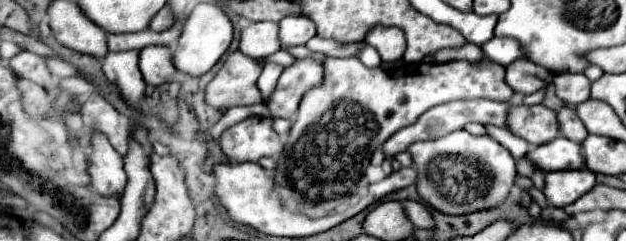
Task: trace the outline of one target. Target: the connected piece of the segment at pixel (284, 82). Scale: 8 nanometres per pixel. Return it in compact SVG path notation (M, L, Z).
M311 57L295 59L293 65L283 69L277 87L269 97L269 109L273 111L275 117L295 119L297 107L305 91L317 87L321 81L323 81L323 67L319 61Z

